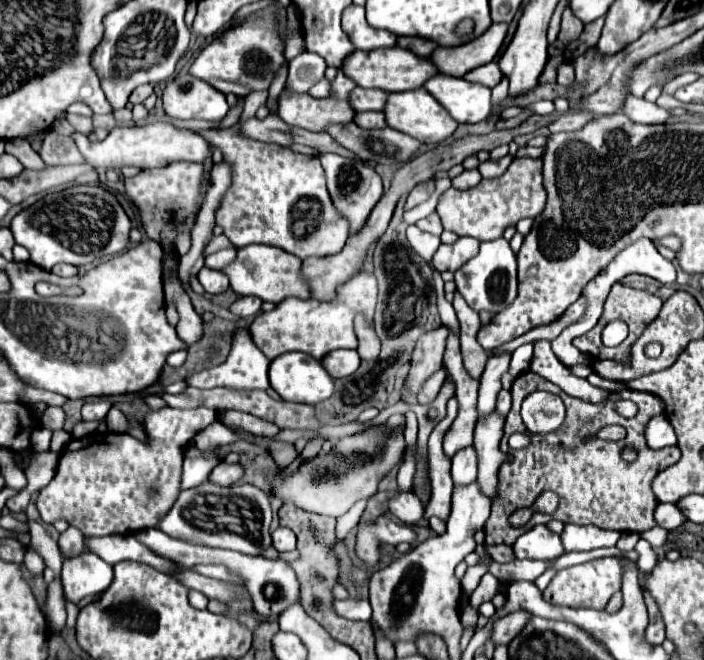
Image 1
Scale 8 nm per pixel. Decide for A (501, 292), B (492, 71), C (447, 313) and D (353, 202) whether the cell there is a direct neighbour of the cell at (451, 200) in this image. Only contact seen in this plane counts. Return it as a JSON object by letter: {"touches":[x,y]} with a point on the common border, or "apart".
{"A":{"touches":[491,239]},"B":"apart","C":"apart","D":"apart"}

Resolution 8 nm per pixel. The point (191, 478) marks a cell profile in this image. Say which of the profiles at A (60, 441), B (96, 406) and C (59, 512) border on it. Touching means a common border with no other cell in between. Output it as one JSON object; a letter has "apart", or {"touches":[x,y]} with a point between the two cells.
{"A":"apart","B":"apart","C":{"touches":[181,474]}}

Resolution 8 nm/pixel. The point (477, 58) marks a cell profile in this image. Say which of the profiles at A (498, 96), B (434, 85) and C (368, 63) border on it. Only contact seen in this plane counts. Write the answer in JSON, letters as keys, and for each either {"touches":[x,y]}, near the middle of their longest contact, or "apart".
{"A":"apart","B":{"touches":[451,75]},"C":{"touches":[433,65]}}

